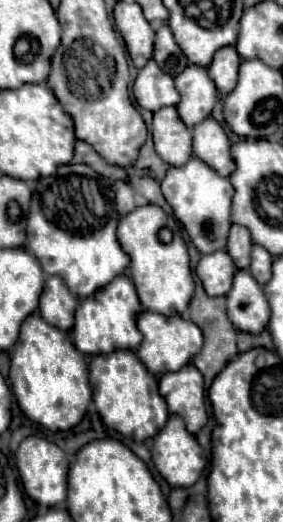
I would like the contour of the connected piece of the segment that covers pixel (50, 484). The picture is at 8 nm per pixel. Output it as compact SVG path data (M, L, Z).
M28 436L20 442L16 450L16 466L20 472L22 486L26 494L42 504L42 506L60 506L66 500L66 472L68 472L68 458L66 454L48 440L42 440L38 436Z

